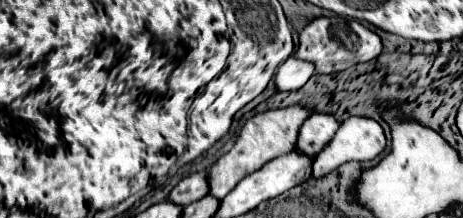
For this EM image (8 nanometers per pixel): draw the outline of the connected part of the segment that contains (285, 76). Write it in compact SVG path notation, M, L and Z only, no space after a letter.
M292 56L278 68L274 82L278 92L292 92L302 88L310 76L314 74L314 64L304 62L304 60L294 60Z

